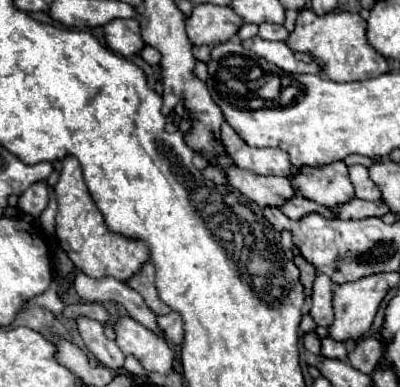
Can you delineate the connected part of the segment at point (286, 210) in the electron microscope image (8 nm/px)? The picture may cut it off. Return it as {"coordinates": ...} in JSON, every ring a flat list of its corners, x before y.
{"coordinates":[[299,195,291,197,289,201,285,201,279,209,281,209,281,213,283,213,283,215,287,215,289,219,299,219,299,217,303,217,303,215,311,213,311,211,315,211,315,213,323,213,325,217,333,217,333,213,331,213,327,207,317,205,317,203,313,203,313,201,305,199,305,197,299,197]]}

